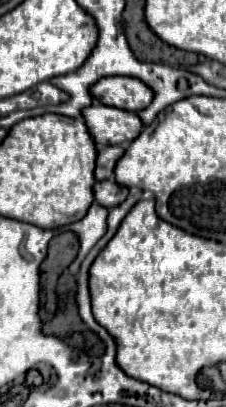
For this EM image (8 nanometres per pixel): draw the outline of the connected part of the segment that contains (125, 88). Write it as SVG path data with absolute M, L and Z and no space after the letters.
M107 76L91 86L91 96L105 106L139 112L147 108L153 100L153 92L149 90L151 88L141 84L141 80L137 78Z

